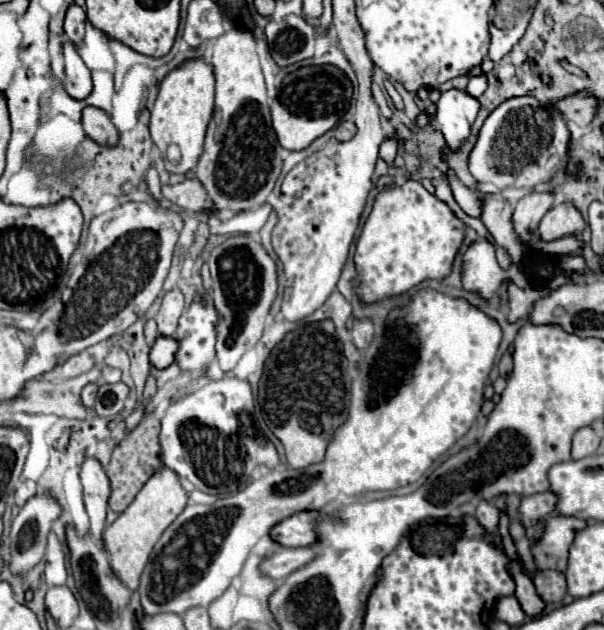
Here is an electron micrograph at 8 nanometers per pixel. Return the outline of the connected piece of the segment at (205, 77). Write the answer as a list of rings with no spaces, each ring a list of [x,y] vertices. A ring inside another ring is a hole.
[[[202,59],[186,61],[182,67],[170,71],[164,77],[164,81],[160,83],[158,99],[152,107],[150,135],[154,145],[162,153],[168,173],[188,173],[196,167],[202,155],[202,143],[206,137],[208,123],[212,119],[212,111],[214,111],[214,75],[212,75],[212,67],[206,65]],[[172,143],[178,145],[182,153],[182,159],[178,163],[170,163],[166,159],[166,149]]]

